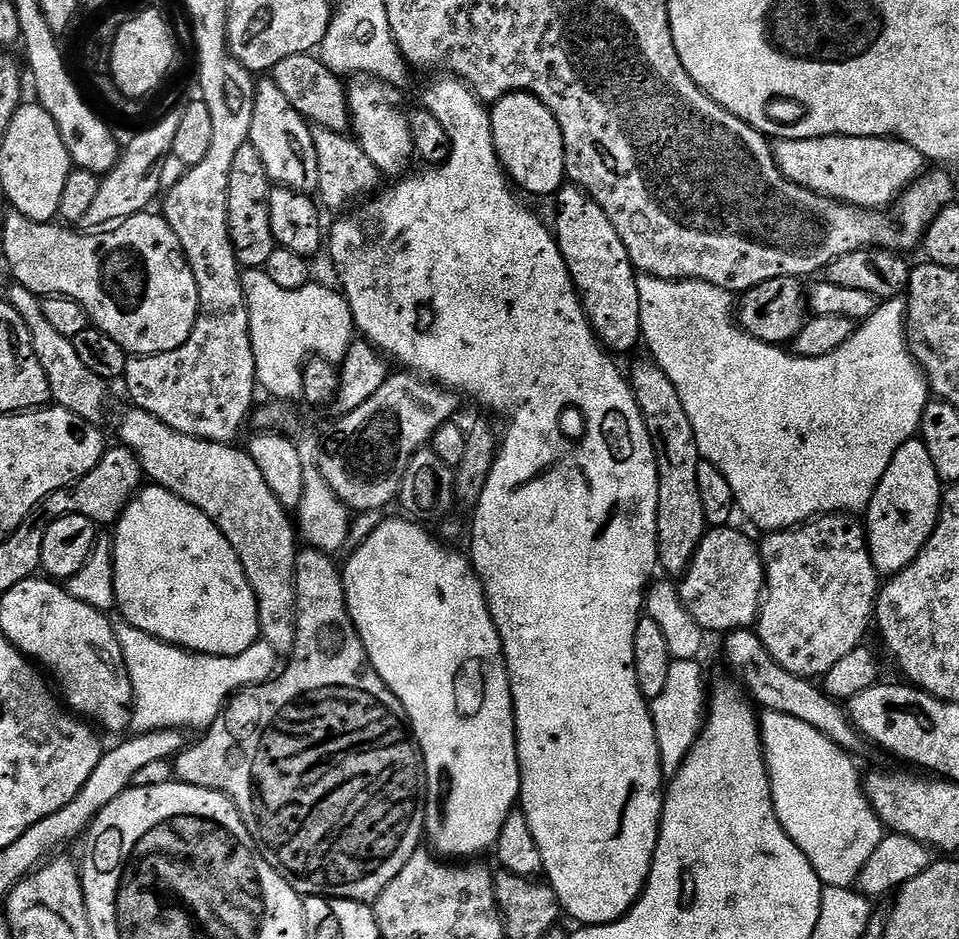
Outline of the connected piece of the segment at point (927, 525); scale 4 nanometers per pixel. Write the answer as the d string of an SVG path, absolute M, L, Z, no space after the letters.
M919 438L906 441L898 454L890 458L890 466L886 466L886 474L882 474L882 482L878 482L878 490L874 490L874 498L866 509L868 549L881 577L897 576L918 558L940 517L941 495L938 470L934 470L924 441Z

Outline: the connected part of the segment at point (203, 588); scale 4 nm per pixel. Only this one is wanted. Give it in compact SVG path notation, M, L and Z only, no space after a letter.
M145 487L137 492L133 500L126 506L126 510L114 525L112 565L114 566L114 594L119 615L127 624L150 634L156 640L161 640L164 644L173 644L176 648L184 649L185 652L194 652L201 656L237 656L242 654L242 650L250 650L250 646L254 646L260 639L258 602L254 590L242 570L242 562L238 558L238 554L234 554L234 546L230 546L230 542L226 542L226 538L218 530L218 526L214 526L214 522L210 522L210 518L206 518L206 514L202 514L202 510L190 506L174 493L167 492L165 488Z

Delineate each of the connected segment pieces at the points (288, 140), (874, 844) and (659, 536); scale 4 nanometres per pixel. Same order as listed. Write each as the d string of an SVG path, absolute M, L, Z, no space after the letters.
M270 78L261 79L256 85L254 115L248 139L254 150L258 150L258 158L262 158L262 166L266 166L266 174L273 185L295 192L318 192L318 157L314 150L311 125L294 110L282 90Z
M764 712L762 716L762 735L764 737L764 761L768 767L768 777L772 787L774 810L782 830L806 854L810 866L818 874L825 888L851 888L859 881L862 866L870 862L870 854L878 850L884 841L886 829L878 814L870 806L864 793L862 772L856 769L851 755L839 748L826 734L818 734L814 726L790 718L790 714Z
M645 358L645 360L634 361L632 376L630 372L630 383L640 412L644 416L646 430L650 434L656 451L656 469L658 470L656 555L658 564L661 569L665 568L669 572L665 572L669 577L680 578L690 566L706 531L702 494L698 494L698 466L702 457L698 450L698 442L694 438L694 426L690 426L690 418L686 418L686 406L682 406L682 398L678 398L678 390L674 386L674 382L670 382L670 378L656 365L655 360Z

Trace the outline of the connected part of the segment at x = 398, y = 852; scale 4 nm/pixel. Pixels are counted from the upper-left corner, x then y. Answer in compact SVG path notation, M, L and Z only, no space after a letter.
M305 547L303 551L296 557L296 621L298 622L298 634L296 635L296 645L292 651L288 664L283 665L282 671L275 678L268 681L267 684L253 684L250 688L241 688L239 692L233 695L232 699L224 705L224 709L220 712L220 716L210 725L203 733L204 736L200 741L189 743L188 747L175 757L174 760L174 776L181 784L189 784L190 786L198 786L199 788L209 788L215 792L224 792L234 802L234 806L238 810L238 814L242 814L242 818L246 822L246 826L250 830L250 834L254 838L254 842L258 846L258 850L262 854L262 858L266 858L266 862L270 862L270 866L274 866L274 870L278 870L278 874L282 874L282 878L286 878L293 890L299 892L301 897L310 896L326 896L333 900L359 900L361 902L374 902L382 894L382 890L386 890L388 883L394 878L394 874L398 874L398 870L402 870L402 866L406 866L406 862L410 862L410 858L421 847L422 841L425 839L424 834L424 802L428 795L428 779L424 773L424 756L420 752L420 745L415 739L400 740L400 731L405 731L406 717L404 715L404 707L400 699L386 686L386 682L382 682L382 678L374 670L374 666L370 662L370 658L366 654L366 650L360 641L358 630L352 624L352 619L348 613L346 606L346 594L344 593L344 577L338 564L335 564L333 557L326 552L320 552L317 548Z

